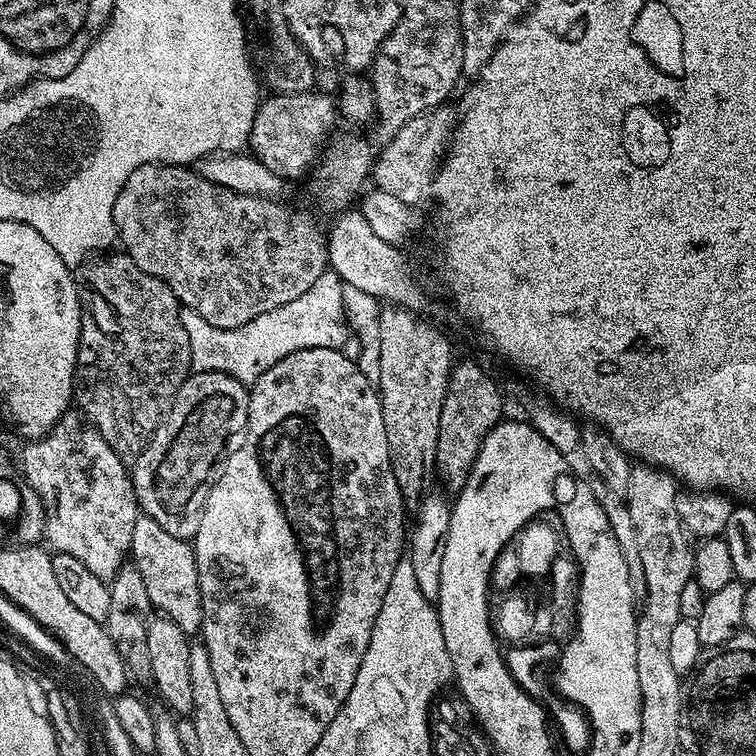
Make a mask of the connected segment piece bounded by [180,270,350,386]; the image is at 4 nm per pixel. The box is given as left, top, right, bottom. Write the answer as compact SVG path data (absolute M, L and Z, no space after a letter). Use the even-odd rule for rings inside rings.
M329 270L302 294L302 298L294 298L294 302L286 302L286 306L270 310L266 314L258 314L246 326L238 326L218 334L218 329L210 326L206 318L202 318L194 310L181 307L180 317L186 330L186 338L190 338L190 358L192 372L225 372L235 380L241 380L245 386L251 386L270 366L274 366L282 358L307 348L339 348L350 337L348 323L344 318L342 288L344 281Z

